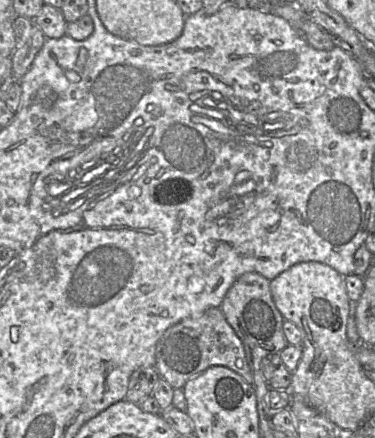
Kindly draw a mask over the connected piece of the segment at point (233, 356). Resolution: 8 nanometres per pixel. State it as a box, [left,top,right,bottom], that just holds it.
[155,307,253,389]

